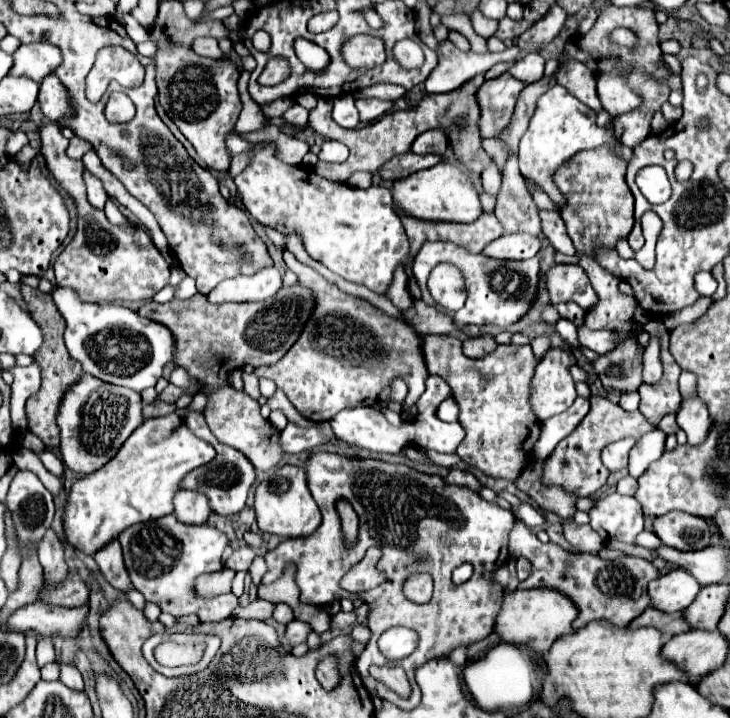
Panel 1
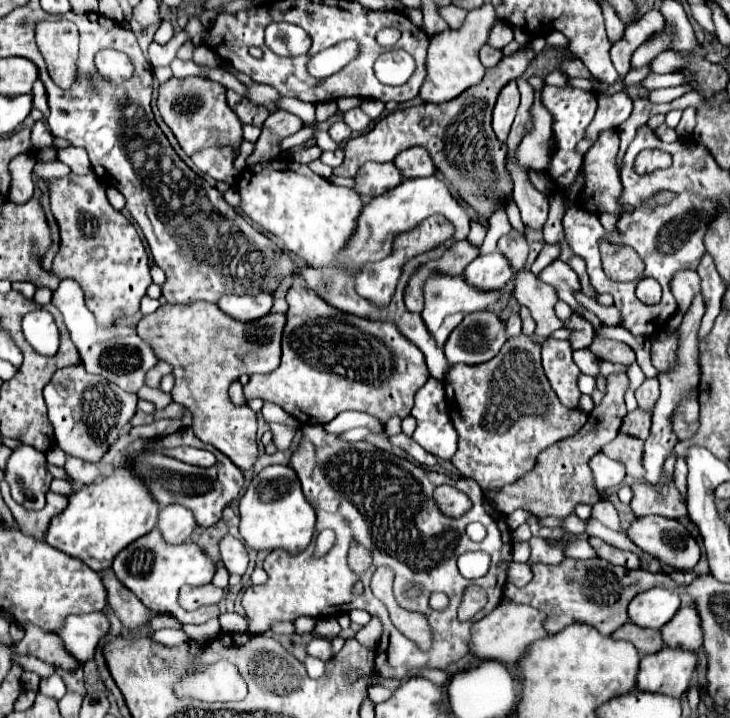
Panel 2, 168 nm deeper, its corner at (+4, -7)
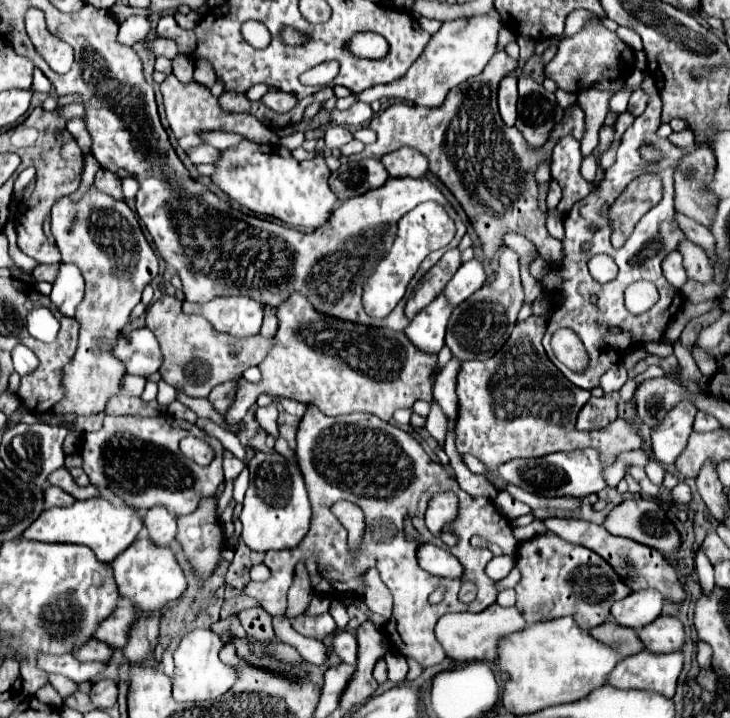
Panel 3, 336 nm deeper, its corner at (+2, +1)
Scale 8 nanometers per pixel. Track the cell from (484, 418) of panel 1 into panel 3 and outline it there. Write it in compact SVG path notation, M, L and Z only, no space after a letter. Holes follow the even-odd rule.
M531 315L529 319L519 321L519 323L515 325L515 329L513 329L511 337L509 337L507 343L503 345L503 349L501 349L499 353L495 353L495 357L491 357L491 359L487 359L487 361L465 361L463 367L461 367L461 373L459 373L459 377L457 377L457 395L459 395L459 419L457 419L457 423L455 423L455 431L457 431L457 451L459 451L459 453L471 453L471 455L475 455L479 461L483 461L483 463L491 469L491 477L497 481L497 489L501 489L501 487L505 485L505 481L503 481L503 479L499 477L499 473L497 473L497 467L499 467L501 463L509 461L509 459L515 459L515 457L543 457L543 455L549 455L549 453L555 453L555 451L573 451L573 443L575 443L577 449L587 449L587 447L591 447L591 449L599 451L599 455L603 457L603 467L609 467L613 465L619 453L635 449L633 443L639 443L639 447L641 447L641 443L643 443L641 437L639 437L637 425L627 423L625 419L613 421L613 425L611 425L611 427L605 427L603 431L577 431L577 429L575 429L575 415L577 415L577 409L579 409L579 405L581 405L581 389L575 387L575 385L571 385L571 383L565 379L565 375L549 361L549 357L547 357L547 353L545 353L545 349L543 349L543 345L541 345L541 339L543 339L545 331L547 331L547 321L545 321L543 317Z

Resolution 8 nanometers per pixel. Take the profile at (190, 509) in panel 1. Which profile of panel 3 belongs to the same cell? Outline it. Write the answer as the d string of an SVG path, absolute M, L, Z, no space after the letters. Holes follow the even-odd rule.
M153 507L143 513L143 527L155 545L167 547L175 539L177 517L173 517L165 507Z

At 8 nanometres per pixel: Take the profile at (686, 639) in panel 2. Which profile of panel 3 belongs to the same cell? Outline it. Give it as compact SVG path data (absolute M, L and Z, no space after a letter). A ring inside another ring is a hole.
M659 617L651 625L645 625L639 633L639 641L649 653L671 653L683 647L683 623L675 617Z

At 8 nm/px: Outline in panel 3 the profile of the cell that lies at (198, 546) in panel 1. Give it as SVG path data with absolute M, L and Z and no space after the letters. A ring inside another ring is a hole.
M141 535L133 541L131 547L127 547L123 553L119 553L113 563L113 575L119 589L119 595L141 609L159 609L165 603L181 597L181 593L187 589L185 575L181 567L177 565L177 559L169 547L157 547L151 545L149 537Z

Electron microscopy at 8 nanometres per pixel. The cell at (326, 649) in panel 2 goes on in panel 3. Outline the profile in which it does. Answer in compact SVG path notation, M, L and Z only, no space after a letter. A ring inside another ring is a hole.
M349 631L337 633L337 635L333 637L333 651L335 651L345 663L355 665L355 663L357 663L357 641L355 641L355 635L351 635Z

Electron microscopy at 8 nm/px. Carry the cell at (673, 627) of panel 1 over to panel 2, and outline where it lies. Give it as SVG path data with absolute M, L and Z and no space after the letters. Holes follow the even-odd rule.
M631 621L625 623L619 631L615 631L613 637L615 639L633 641L633 645L637 645L637 649L639 649L641 655L655 653L655 651L659 651L665 645L665 641L661 637L661 631L657 631L657 629L641 629L639 625L637 627L631 625Z

